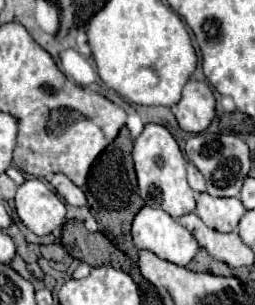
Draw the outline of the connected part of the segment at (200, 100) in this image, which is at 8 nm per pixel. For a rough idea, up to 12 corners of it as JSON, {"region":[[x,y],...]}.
{"region":[[189,80],[173,108],[185,132],[203,132],[215,116],[205,82]]}

